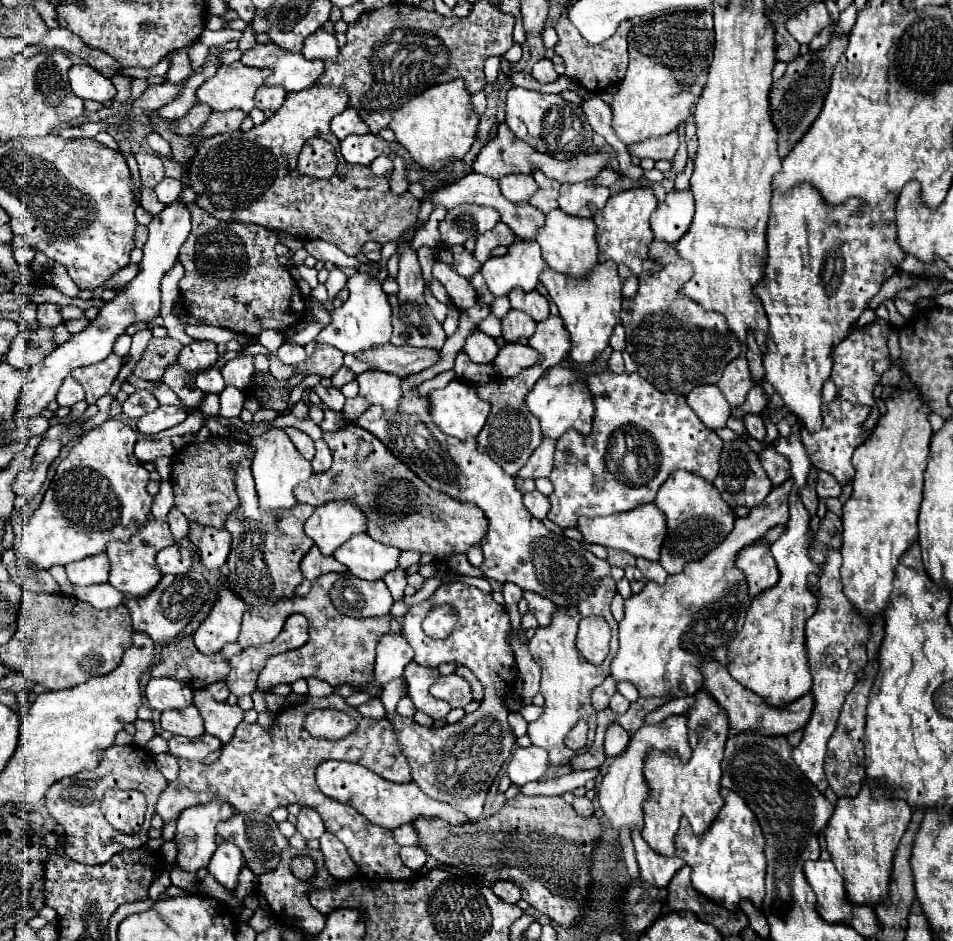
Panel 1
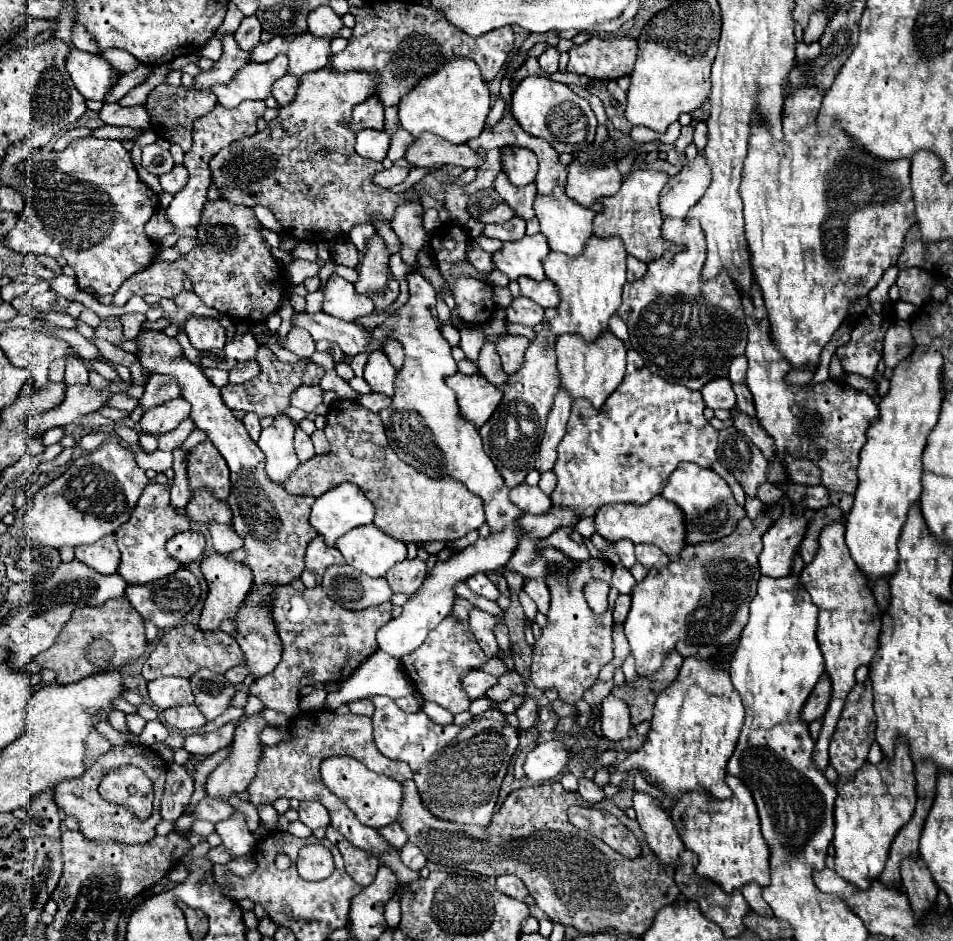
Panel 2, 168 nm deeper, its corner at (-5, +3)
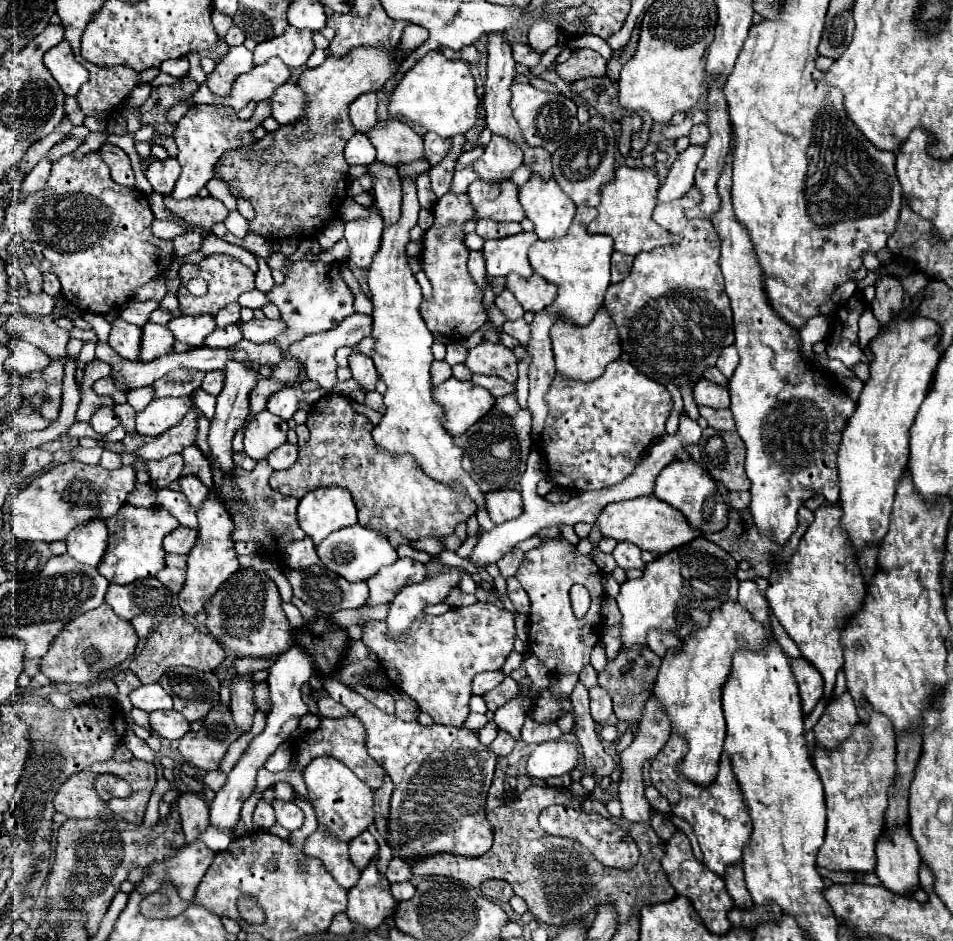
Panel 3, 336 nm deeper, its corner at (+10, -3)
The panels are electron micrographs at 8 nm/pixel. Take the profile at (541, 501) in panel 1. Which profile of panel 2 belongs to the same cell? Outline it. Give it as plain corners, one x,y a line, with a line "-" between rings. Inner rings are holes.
521,483
521,485
513,487
511,493
509,493
509,499
521,511
533,513
533,515
543,515
551,507
551,499
539,487
531,487
527,483

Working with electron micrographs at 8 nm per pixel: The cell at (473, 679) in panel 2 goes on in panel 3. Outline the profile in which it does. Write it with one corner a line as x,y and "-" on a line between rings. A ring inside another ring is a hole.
492,671
492,673
480,673
472,681
472,695
484,695
492,691
496,685
500,685
504,679
502,671

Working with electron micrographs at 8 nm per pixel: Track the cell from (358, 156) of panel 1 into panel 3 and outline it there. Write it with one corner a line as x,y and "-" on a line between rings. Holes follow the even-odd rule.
354,133
344,149
348,165
372,165
376,161
376,149
364,133

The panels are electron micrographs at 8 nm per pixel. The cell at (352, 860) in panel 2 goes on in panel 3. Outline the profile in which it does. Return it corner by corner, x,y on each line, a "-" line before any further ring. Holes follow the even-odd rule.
334,757
314,759
304,769
304,781
320,823
318,831
306,839
304,853
318,857
328,873
336,879
336,883
348,891
360,879
360,869
350,861
348,855
348,842
374,823
374,791
-
326,829
330,829
332,833
326,833

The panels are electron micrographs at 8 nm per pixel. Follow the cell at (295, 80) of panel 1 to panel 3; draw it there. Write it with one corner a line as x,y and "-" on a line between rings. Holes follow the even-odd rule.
288,27
288,33
284,33
284,37
274,37
272,41
262,41
256,45
254,65
260,65
270,57
280,57
290,69
298,69
306,65
312,51
314,51
312,33
308,33
308,29
300,31

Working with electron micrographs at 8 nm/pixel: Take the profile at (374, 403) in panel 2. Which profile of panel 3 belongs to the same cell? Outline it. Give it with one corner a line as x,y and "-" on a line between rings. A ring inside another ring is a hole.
372,391
372,393
366,393
366,401
364,401
366,407
378,411
378,413
384,413
384,403
382,403
382,395
378,391

